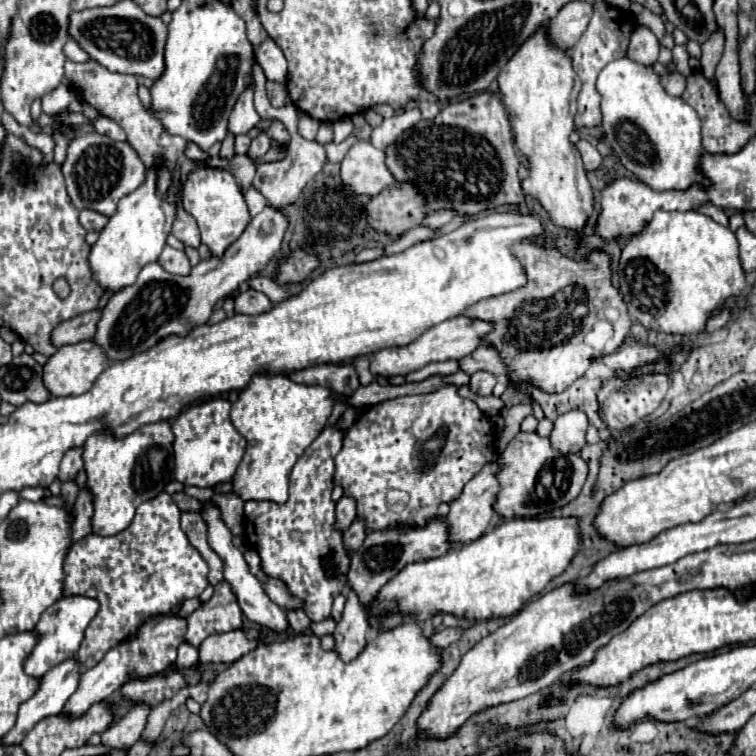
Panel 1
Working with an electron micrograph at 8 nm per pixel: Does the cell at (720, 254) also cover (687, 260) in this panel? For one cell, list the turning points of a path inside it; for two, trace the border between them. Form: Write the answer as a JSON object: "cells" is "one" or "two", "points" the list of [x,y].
{"cells":"one","points":[[704,243]]}

